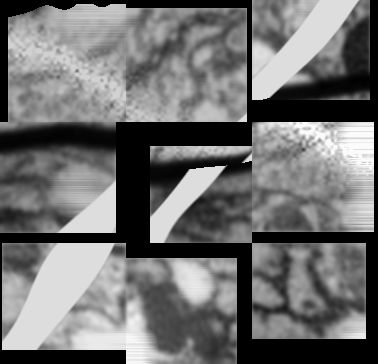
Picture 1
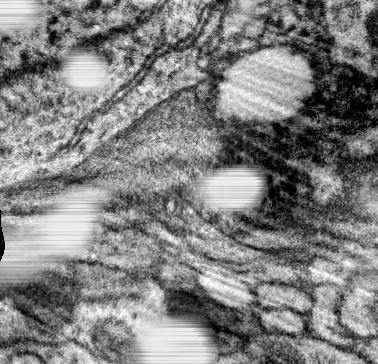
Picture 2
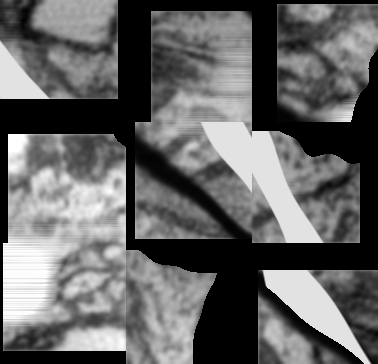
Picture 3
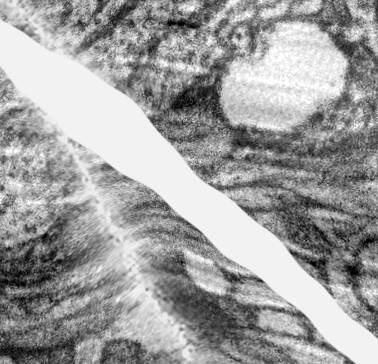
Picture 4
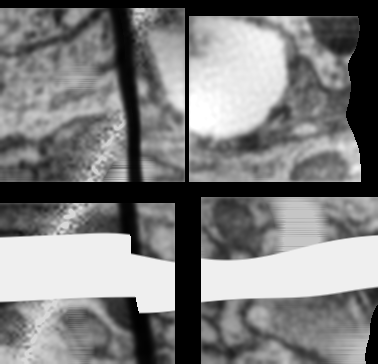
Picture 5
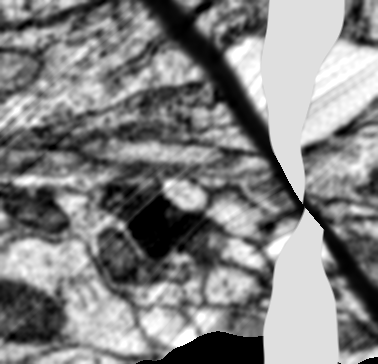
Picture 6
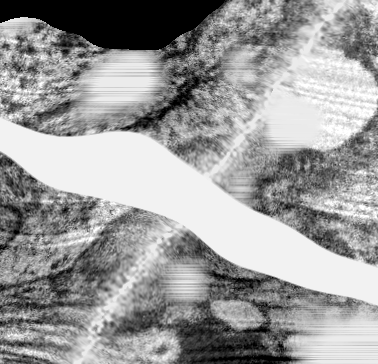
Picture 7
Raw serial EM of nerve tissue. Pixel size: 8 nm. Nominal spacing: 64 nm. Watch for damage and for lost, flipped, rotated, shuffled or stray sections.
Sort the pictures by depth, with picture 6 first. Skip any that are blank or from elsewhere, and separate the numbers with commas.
6, 5, 1, 7, 4, 2, 3

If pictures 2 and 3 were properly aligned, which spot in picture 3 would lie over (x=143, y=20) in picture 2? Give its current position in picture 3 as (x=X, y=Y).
(x=338, y=186)

